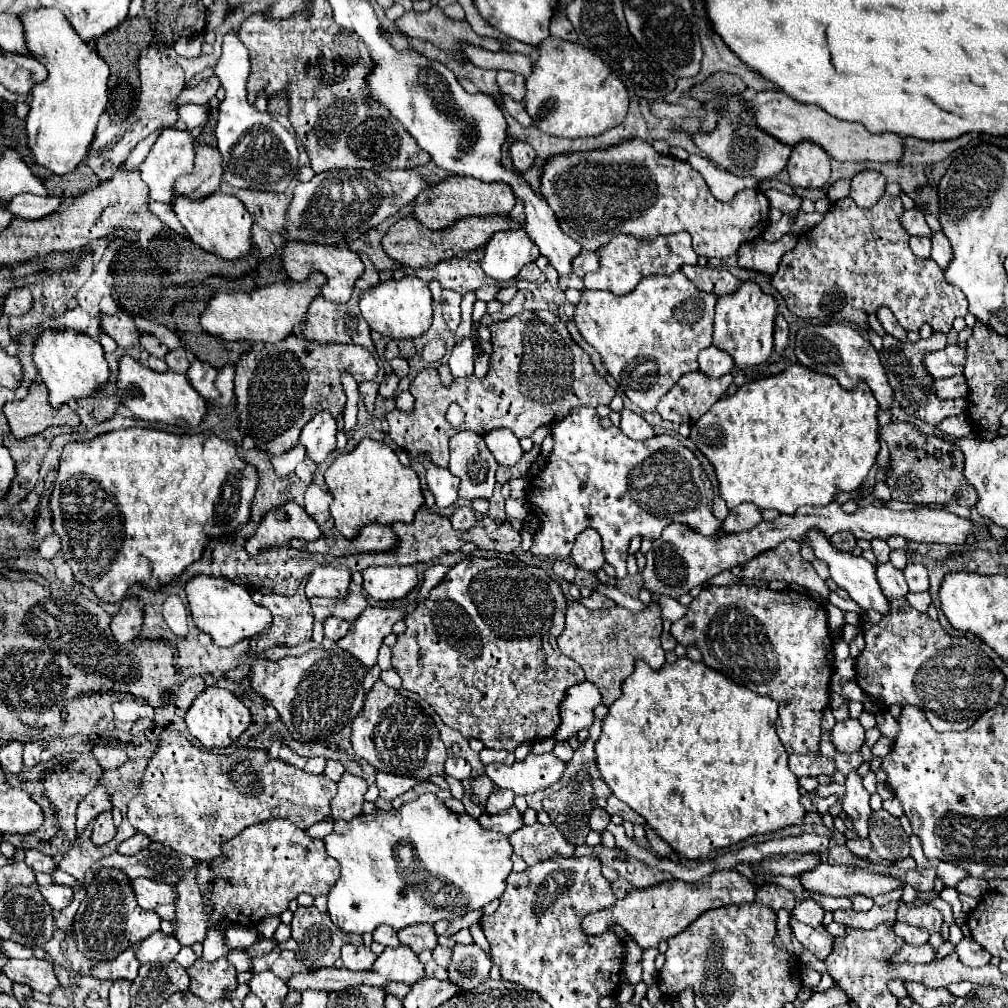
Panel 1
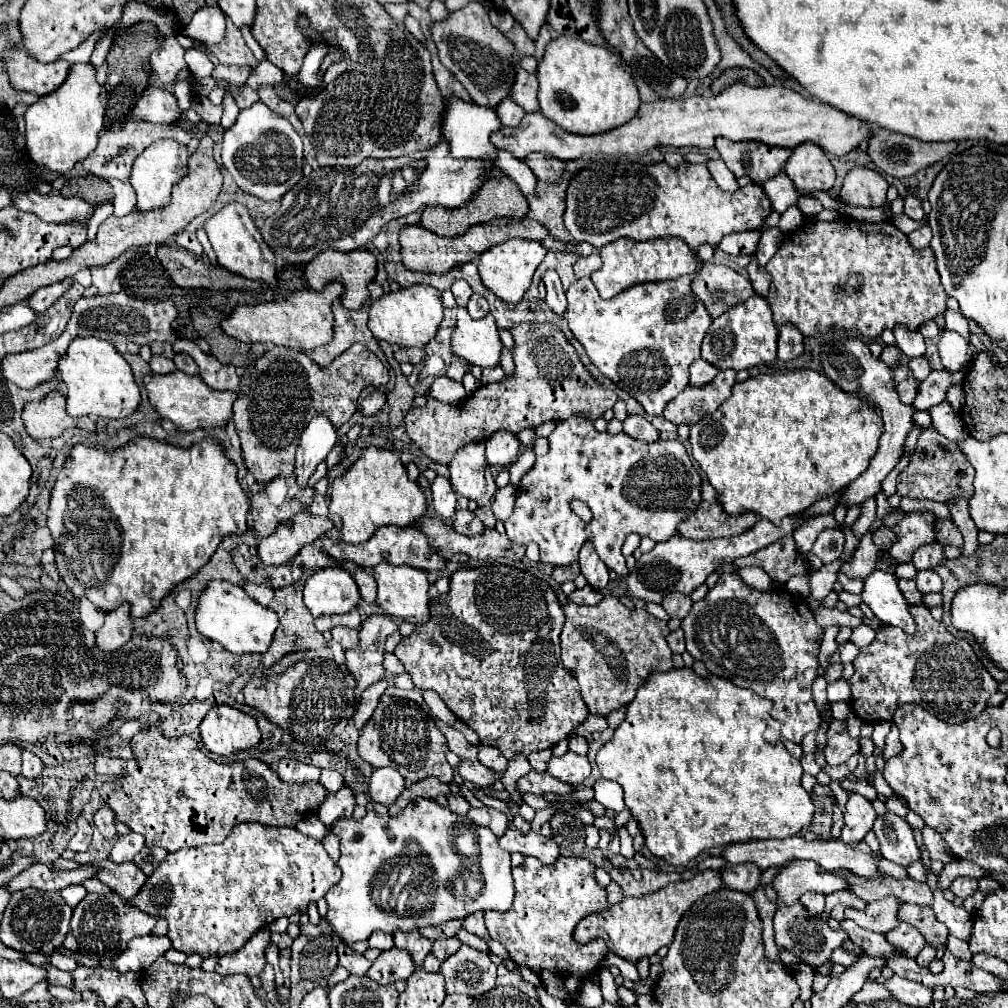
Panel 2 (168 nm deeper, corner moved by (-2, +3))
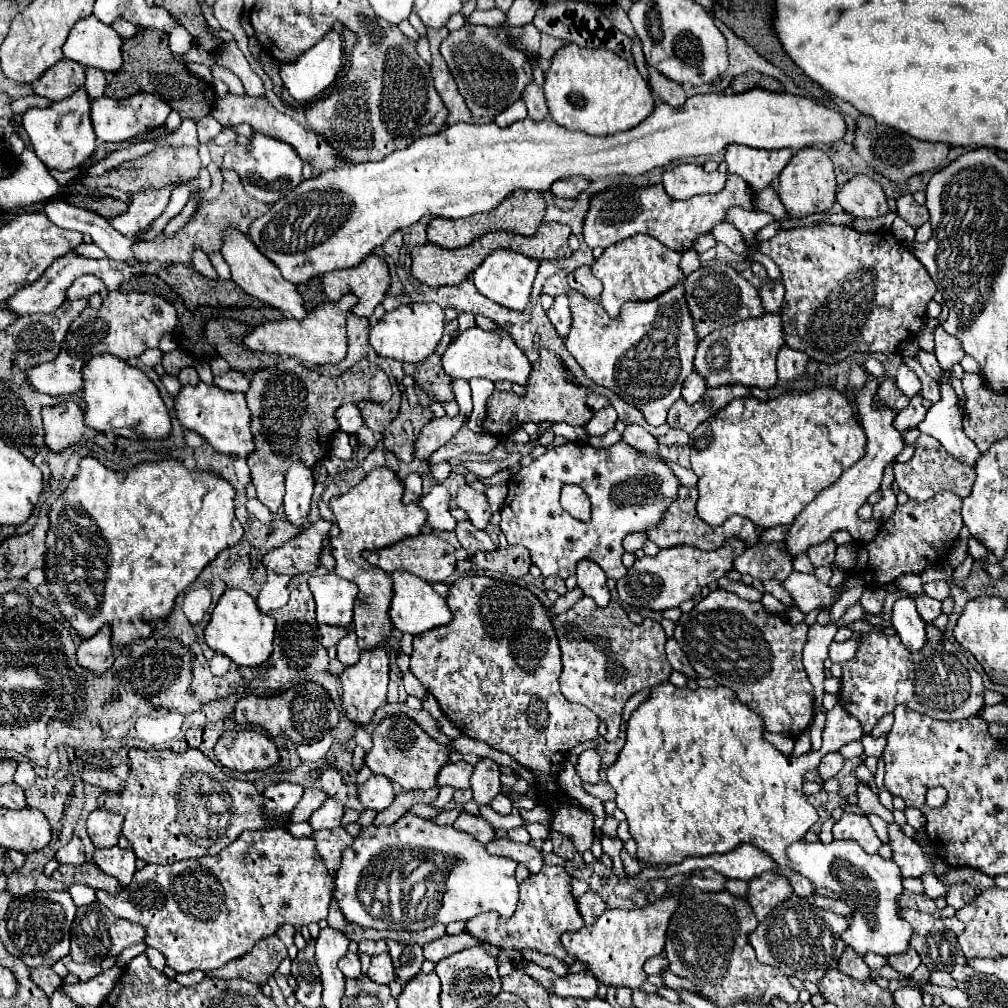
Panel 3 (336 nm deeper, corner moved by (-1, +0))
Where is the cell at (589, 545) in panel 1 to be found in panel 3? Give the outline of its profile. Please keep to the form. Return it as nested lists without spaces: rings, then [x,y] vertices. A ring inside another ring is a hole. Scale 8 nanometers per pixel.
[[[580,560],[576,566],[576,578],[578,578],[578,588],[584,592],[584,596],[590,596],[600,608],[608,606],[610,592],[606,588],[606,576],[596,562]]]

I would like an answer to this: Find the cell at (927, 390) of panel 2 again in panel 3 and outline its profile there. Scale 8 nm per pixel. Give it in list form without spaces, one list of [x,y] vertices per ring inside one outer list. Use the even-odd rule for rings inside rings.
[[[916,396],[916,398],[910,400],[910,404],[908,404],[900,414],[896,414],[896,418],[894,418],[894,428],[896,428],[896,430],[902,434],[902,438],[904,438],[904,432],[910,430],[910,428],[916,428],[916,426],[922,422],[924,414],[926,414],[926,408],[922,406],[922,396]]]

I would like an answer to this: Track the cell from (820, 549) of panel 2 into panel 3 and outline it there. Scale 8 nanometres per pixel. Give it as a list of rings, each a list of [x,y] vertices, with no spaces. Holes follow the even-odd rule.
[[[826,540],[822,544],[816,544],[808,550],[808,558],[812,562],[814,568],[818,566],[830,566],[834,562],[834,554],[836,554],[836,544],[834,540]]]

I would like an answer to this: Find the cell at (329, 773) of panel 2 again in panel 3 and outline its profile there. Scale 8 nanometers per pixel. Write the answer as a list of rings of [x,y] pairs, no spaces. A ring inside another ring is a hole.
[[[308,788],[302,796],[302,800],[296,804],[296,808],[290,814],[290,822],[306,822],[310,818],[310,814],[314,810],[318,810],[322,806],[322,802],[326,800],[324,790],[318,788]]]

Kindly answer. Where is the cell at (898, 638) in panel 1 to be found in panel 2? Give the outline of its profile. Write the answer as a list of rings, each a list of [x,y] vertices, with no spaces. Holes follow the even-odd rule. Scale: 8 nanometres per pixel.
[[[911,605],[911,617],[917,623],[913,635],[881,625],[873,643],[863,647],[855,657],[855,675],[851,677],[855,715],[867,723],[891,721],[897,707],[917,703],[945,723],[965,723],[977,717],[987,707],[999,683],[983,667],[969,641],[949,633],[941,621],[931,617],[927,607]]]

